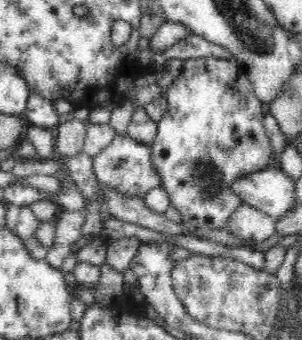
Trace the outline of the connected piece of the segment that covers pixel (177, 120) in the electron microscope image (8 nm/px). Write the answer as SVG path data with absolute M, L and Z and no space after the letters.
M201 57L195 59L188 59L184 61L183 72L178 79L175 79L173 84L169 86L167 91L167 104L169 109L165 113L165 117L161 121L157 122L157 137L151 144L151 157L152 164L155 171L160 175L160 185L167 191L170 203L168 205L173 206L181 214L181 223L193 230L194 227L203 227L203 229L223 229L229 221L229 217L232 216L233 211L241 208L244 205L243 199L235 195L232 192L232 185L243 175L249 175L257 169L267 169L271 167L271 153L273 148L271 147L269 137L264 129L265 114L261 112L261 106L259 100L255 99L253 95L249 95L251 99L247 101L243 100L243 95L240 95L235 91L237 87L237 80L239 79L240 67L239 63L234 60L219 59L217 57Z

